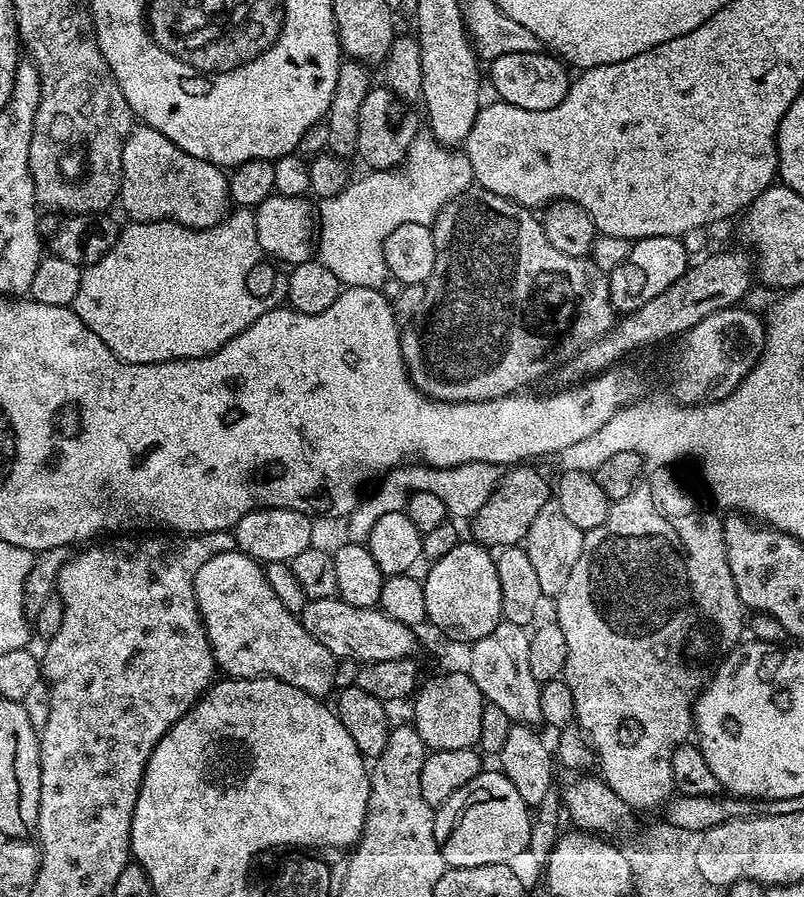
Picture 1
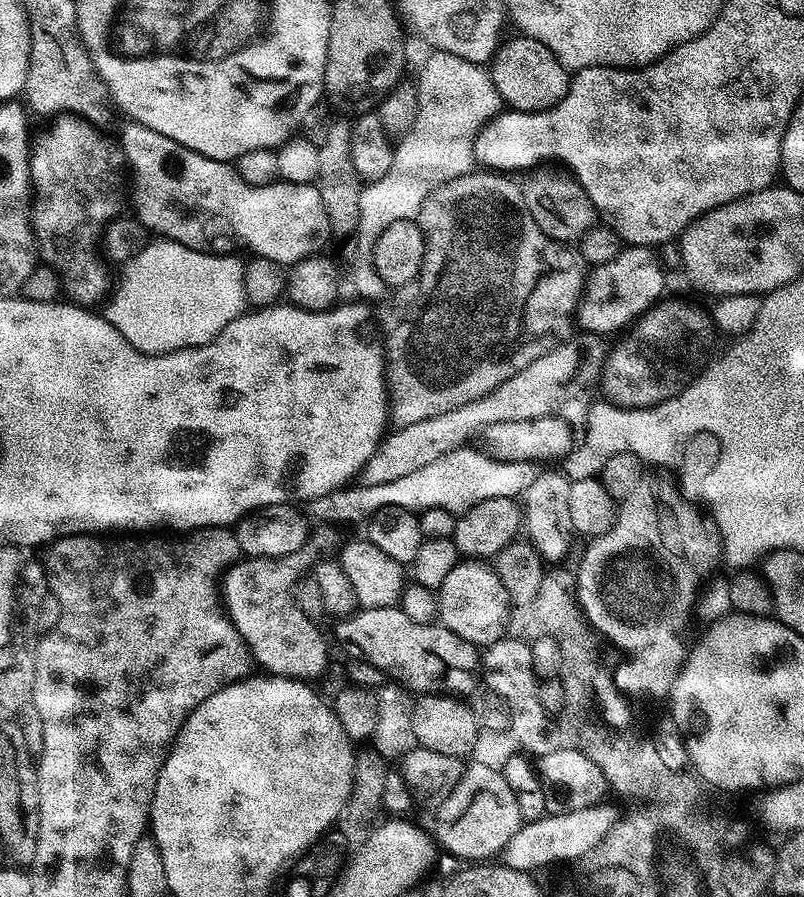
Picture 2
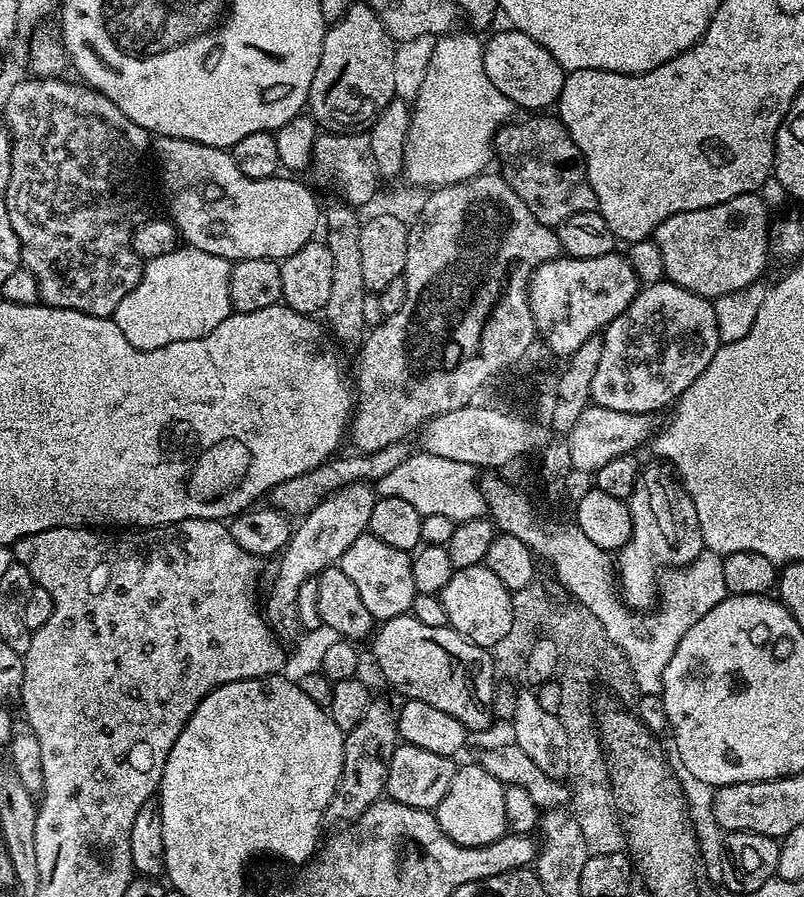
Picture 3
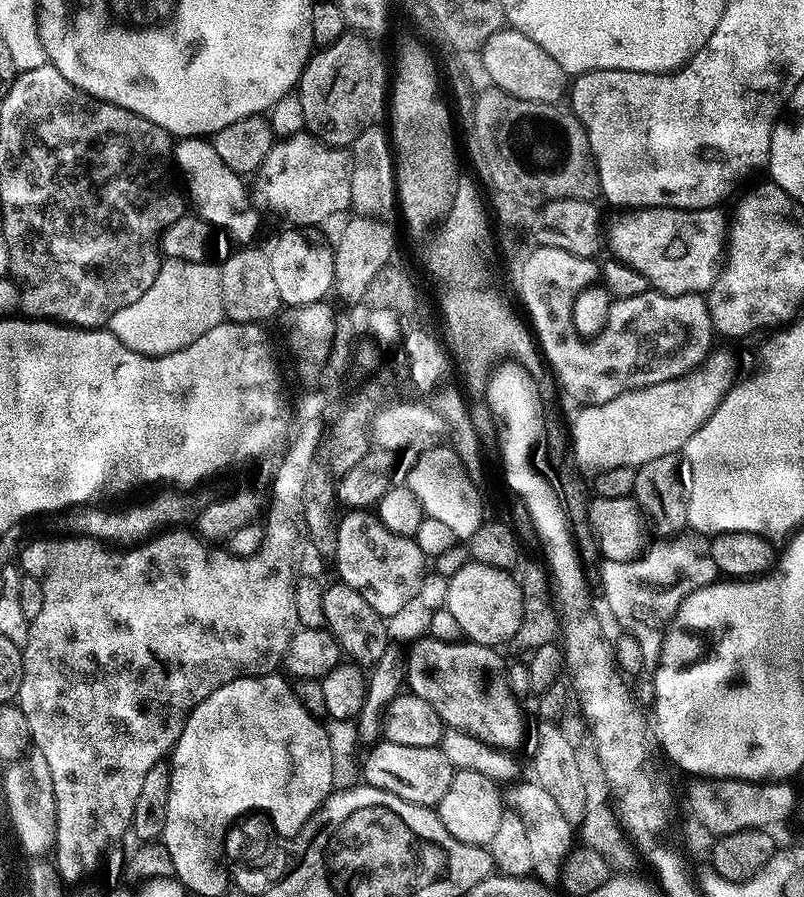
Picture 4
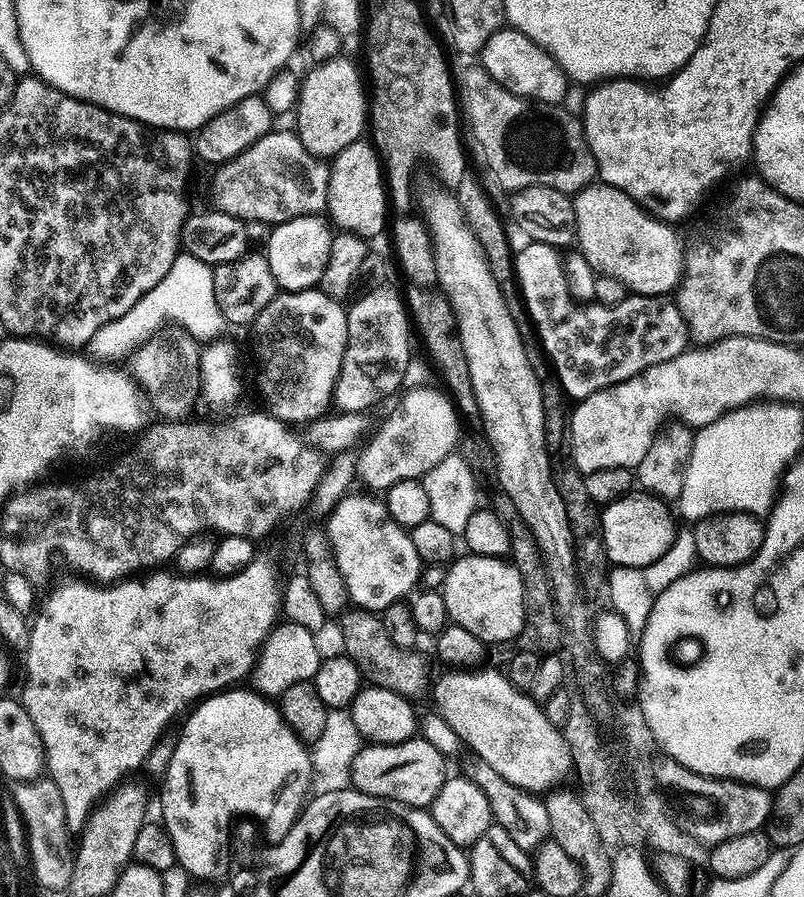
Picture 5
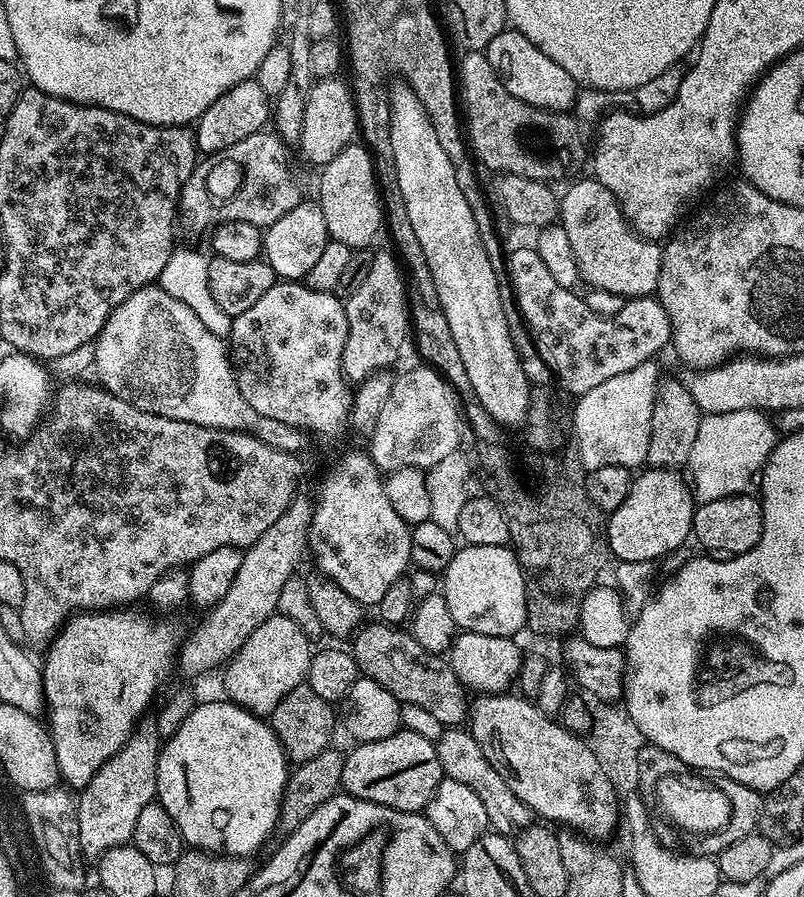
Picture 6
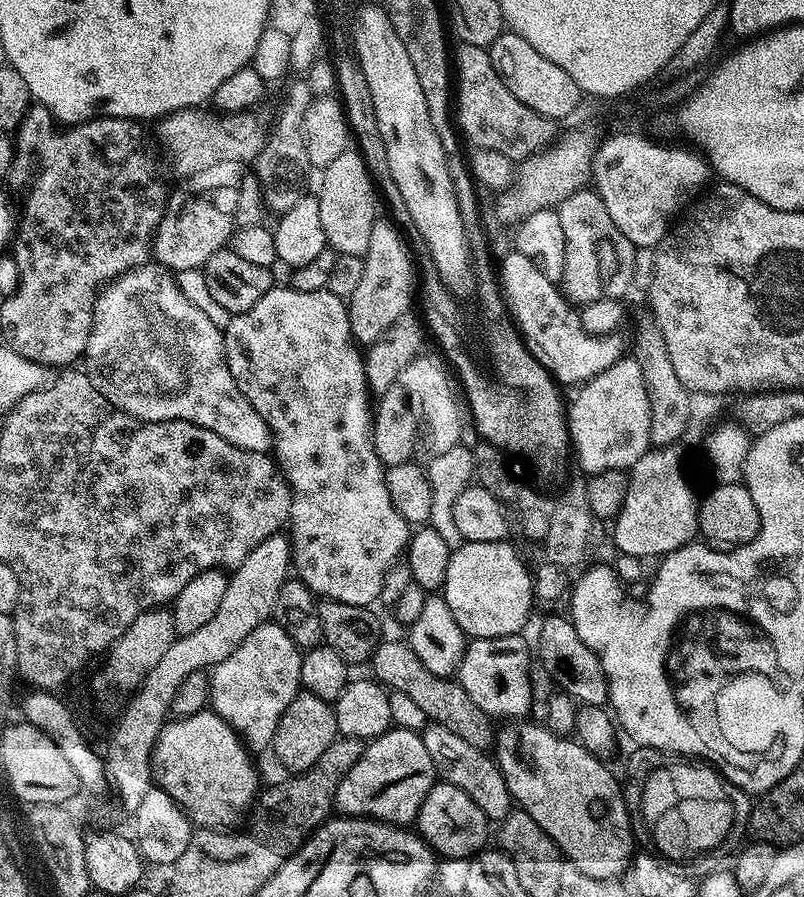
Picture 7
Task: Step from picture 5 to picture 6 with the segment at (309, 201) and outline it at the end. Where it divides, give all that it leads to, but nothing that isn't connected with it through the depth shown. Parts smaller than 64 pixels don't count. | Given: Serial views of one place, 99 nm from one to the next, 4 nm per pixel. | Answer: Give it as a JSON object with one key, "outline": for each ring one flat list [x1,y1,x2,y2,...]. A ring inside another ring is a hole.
{"outline":[[265,130,230,146,223,154,201,159,196,169,187,173,180,191,179,223,192,232,204,233,226,220,250,222,267,230,282,218,282,214,290,214,290,210,306,196,292,173,292,156,288,148,275,131]]}

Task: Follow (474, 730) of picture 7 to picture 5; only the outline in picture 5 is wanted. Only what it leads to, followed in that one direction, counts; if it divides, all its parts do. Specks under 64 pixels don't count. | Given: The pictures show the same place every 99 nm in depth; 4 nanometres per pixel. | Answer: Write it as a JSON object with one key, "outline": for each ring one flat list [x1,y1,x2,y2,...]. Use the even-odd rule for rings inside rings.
{"outline":[[352,606,339,617,339,620,340,640,344,643,343,655,348,656,360,667,361,677,369,685,394,690,399,696,409,698,416,698,423,688,425,691,423,658,416,650,402,650,394,646,377,613]]}

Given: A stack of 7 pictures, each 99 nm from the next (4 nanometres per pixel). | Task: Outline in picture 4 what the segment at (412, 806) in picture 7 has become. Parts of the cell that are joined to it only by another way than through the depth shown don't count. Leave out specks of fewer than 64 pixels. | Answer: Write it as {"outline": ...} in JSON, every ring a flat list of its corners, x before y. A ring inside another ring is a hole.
{"outline":[[384,740,373,743,367,750,369,752,364,760,363,783,390,794,398,794,398,798,406,798,406,802,425,806,439,805,442,794,446,794,450,786,454,771,450,762,446,762,446,754,442,754,439,747,398,746]]}

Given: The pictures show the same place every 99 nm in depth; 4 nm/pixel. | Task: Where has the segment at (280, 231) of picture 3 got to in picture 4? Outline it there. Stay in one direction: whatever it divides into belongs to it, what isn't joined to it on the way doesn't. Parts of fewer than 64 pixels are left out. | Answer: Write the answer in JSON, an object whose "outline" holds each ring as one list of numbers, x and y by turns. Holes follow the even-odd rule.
{"outline":[[185,137,175,145,173,159,184,174,189,192,187,195,191,205,192,202,194,204,195,215,211,227,226,233,233,241,238,240,237,243,251,243,260,224,259,211,244,209,248,198,247,185,243,184,239,173,230,170,218,157,211,141,201,137]]}

